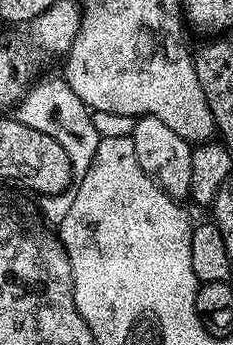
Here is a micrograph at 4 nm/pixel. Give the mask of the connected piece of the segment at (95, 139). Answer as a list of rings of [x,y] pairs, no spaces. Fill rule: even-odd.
[[[66,78],[49,80],[47,95],[35,94],[29,93],[19,102],[17,117],[21,125],[29,125],[29,129],[37,129],[40,133],[46,133],[48,137],[53,137],[57,141],[57,145],[61,145],[61,149],[65,149],[75,181],[83,179],[85,173],[89,173],[101,137],[125,137],[130,135],[132,129],[135,128],[136,116],[134,115],[105,113],[104,111],[96,111],[92,114],[81,101],[81,97],[77,97],[73,89],[69,89]]]

